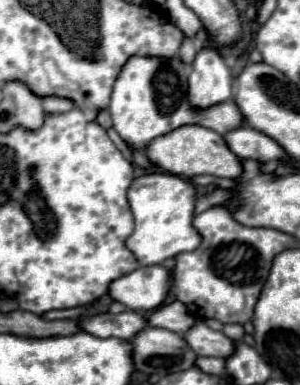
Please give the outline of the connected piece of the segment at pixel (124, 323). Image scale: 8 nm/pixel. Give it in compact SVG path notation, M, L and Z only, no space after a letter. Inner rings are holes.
M123 311L119 315L101 313L95 317L81 317L81 331L97 337L117 337L131 341L139 331L147 327L147 317L139 311Z

